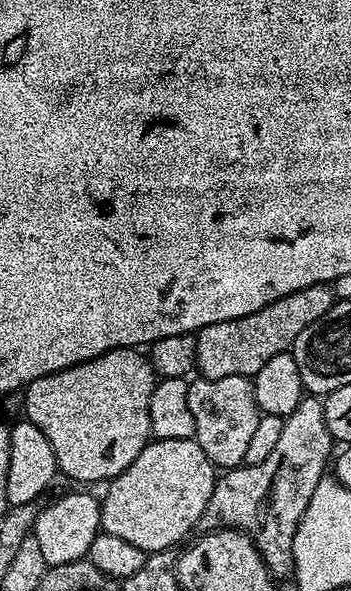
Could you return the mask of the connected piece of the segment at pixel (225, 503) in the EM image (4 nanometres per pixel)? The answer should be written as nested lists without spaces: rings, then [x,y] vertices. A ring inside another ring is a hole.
[[[316,396],[301,398],[298,408],[294,408],[294,412],[284,418],[284,427],[278,444],[271,449],[266,460],[253,466],[241,464],[235,468],[225,469],[217,477],[214,492],[210,492],[210,500],[200,517],[199,529],[204,532],[243,530],[252,539],[269,568],[274,568],[277,575],[291,575],[294,570],[292,545],[296,529],[306,512],[306,504],[310,504],[310,496],[314,496],[314,488],[318,488],[318,484],[326,477],[327,470],[324,469],[327,466],[329,469],[330,459],[334,454],[332,446],[334,447],[334,440],[330,436],[330,428],[326,428],[323,401]]]

